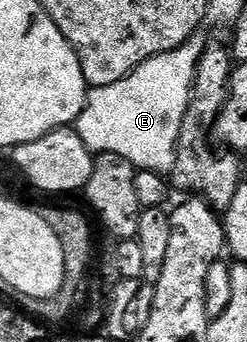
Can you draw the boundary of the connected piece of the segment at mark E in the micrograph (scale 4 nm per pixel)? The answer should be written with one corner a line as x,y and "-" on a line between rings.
195,34
176,50
148,58
148,62
144,62
120,82
112,82
112,86
107,88
90,88
84,110
78,115
76,121
76,131
80,134
84,146
88,146
88,150
95,154
103,152
120,154
120,158
132,162
135,169
143,172
169,174
176,162
180,122
184,122
184,114
188,110
190,101
190,91
194,88
198,63
207,43
207,37

